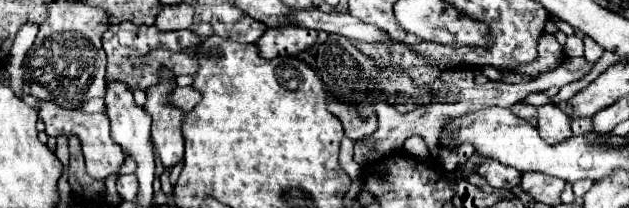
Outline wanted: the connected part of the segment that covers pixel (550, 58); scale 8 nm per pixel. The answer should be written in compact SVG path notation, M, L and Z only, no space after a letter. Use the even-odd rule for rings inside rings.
M545 33L539 39L539 57L533 63L529 63L529 65L521 65L517 69L517 73L539 75L541 71L545 71L549 67L563 65L563 59L565 59L565 55L563 55L563 49L557 43L557 39L553 35L549 35L549 33Z

